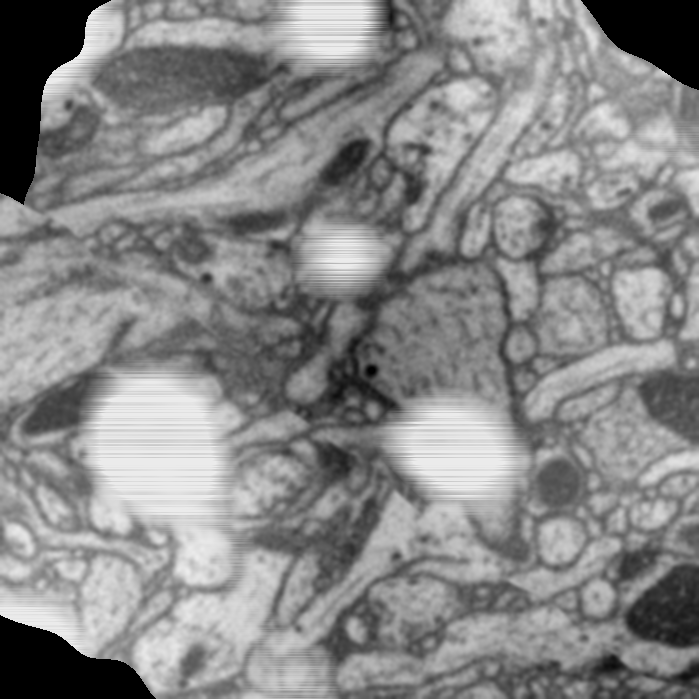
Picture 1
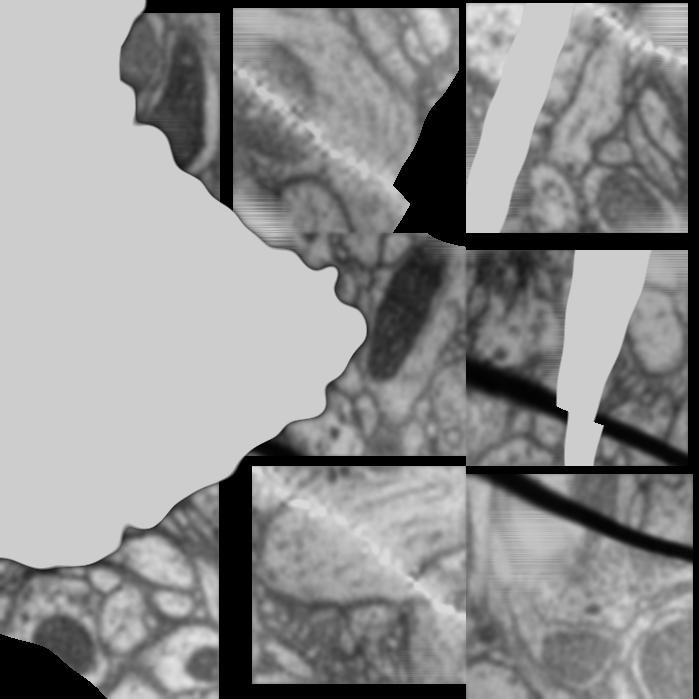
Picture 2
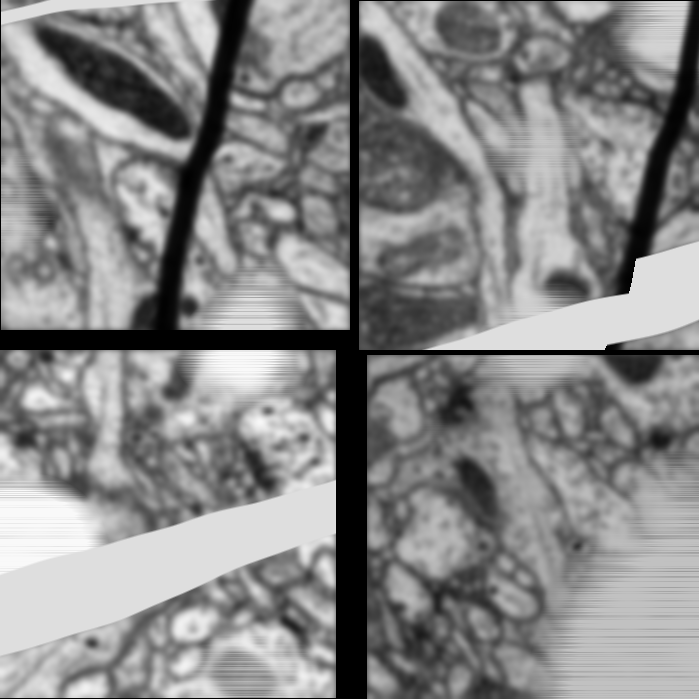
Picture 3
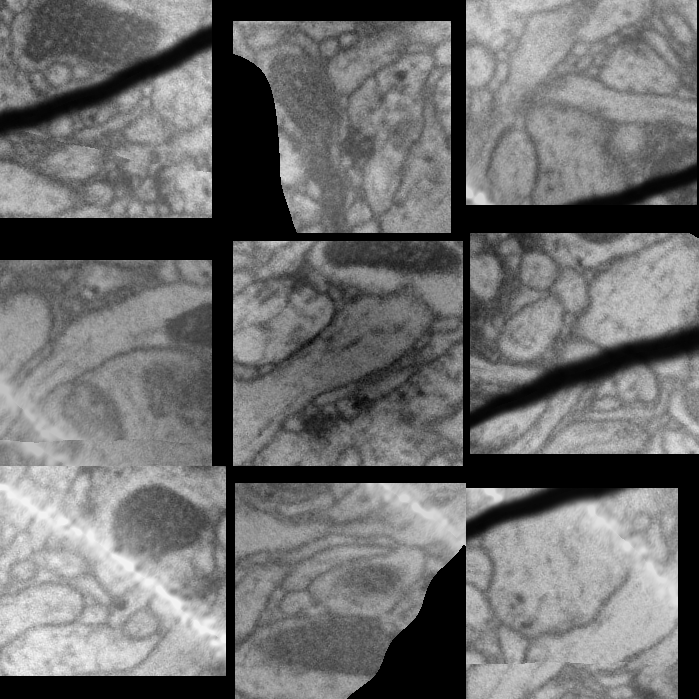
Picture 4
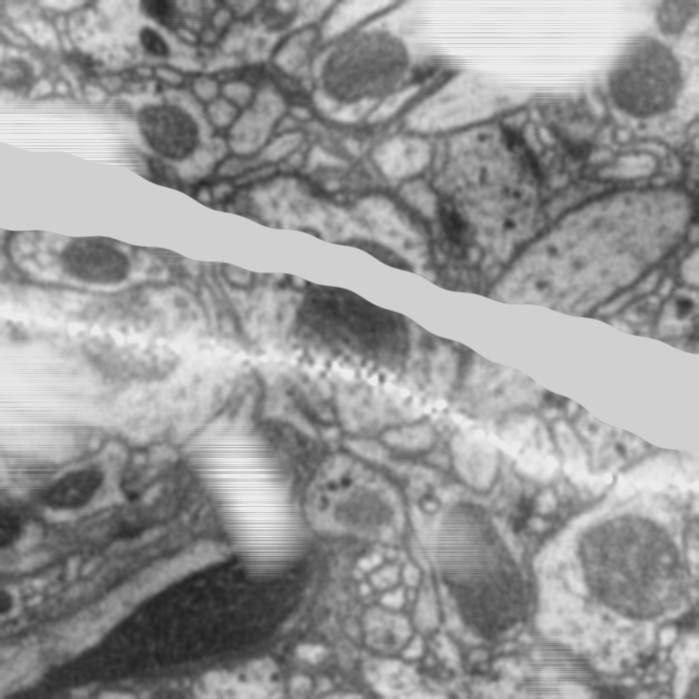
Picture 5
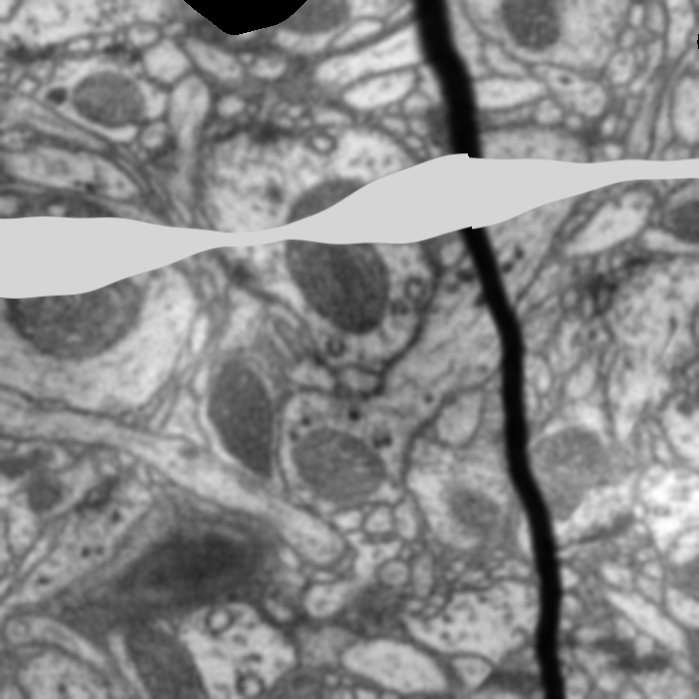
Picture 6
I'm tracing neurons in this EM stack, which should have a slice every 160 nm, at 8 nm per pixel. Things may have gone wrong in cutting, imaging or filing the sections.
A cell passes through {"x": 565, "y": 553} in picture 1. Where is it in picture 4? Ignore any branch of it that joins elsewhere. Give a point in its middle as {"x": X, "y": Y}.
{"x": 513, "y": 171}

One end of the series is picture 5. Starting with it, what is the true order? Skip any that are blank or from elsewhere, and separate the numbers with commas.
5, 6, 2, 3, 4, 1

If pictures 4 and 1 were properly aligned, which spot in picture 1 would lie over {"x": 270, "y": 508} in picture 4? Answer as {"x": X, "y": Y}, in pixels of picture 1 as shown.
{"x": 219, "y": 204}

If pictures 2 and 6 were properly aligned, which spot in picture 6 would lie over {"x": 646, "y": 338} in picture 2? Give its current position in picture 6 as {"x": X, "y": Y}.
{"x": 428, "y": 664}

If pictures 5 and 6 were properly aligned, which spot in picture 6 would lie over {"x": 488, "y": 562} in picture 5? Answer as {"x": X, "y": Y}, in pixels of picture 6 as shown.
{"x": 475, "y": 492}

